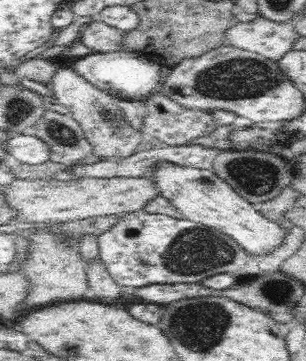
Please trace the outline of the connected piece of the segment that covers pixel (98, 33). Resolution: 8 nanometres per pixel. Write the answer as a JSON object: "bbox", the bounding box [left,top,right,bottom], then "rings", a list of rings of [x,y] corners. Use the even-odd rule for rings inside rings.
{"bbox":[79,22,127,54],"rings":[[[94,22],[82,32],[79,42],[93,53],[107,54],[127,49],[124,45],[125,34],[115,27]]]}

